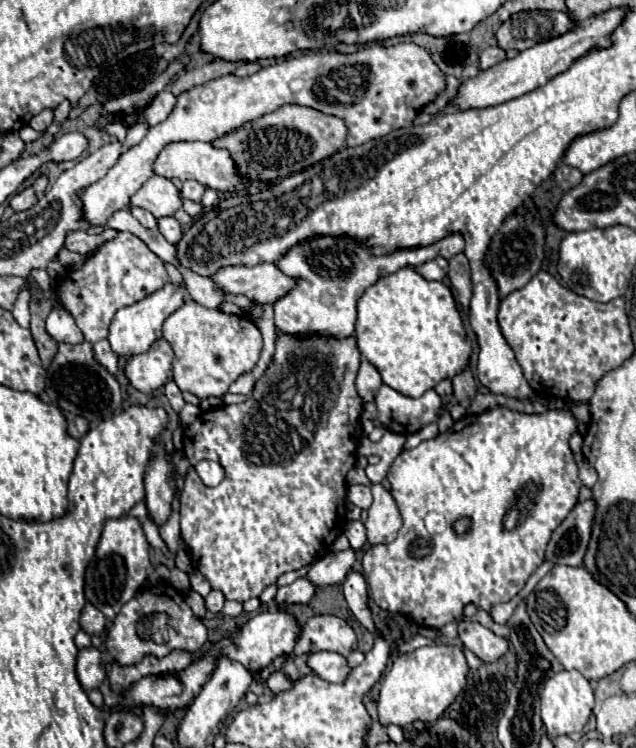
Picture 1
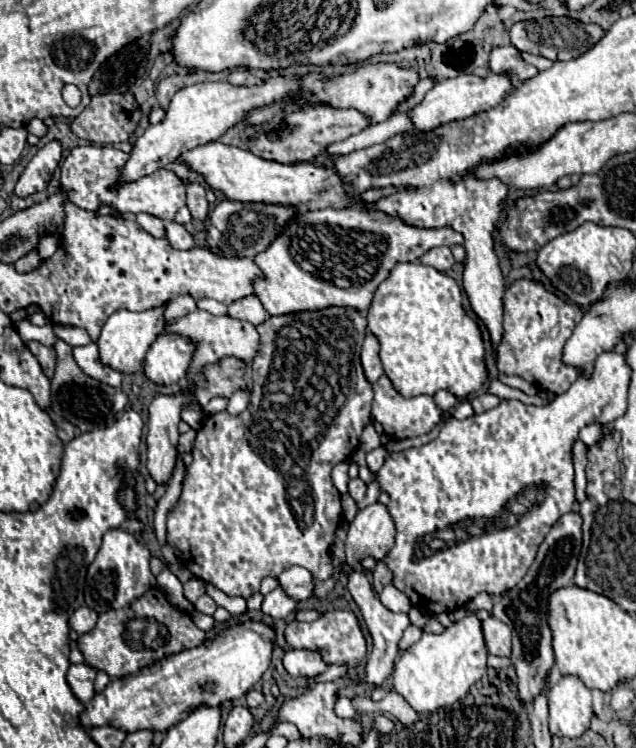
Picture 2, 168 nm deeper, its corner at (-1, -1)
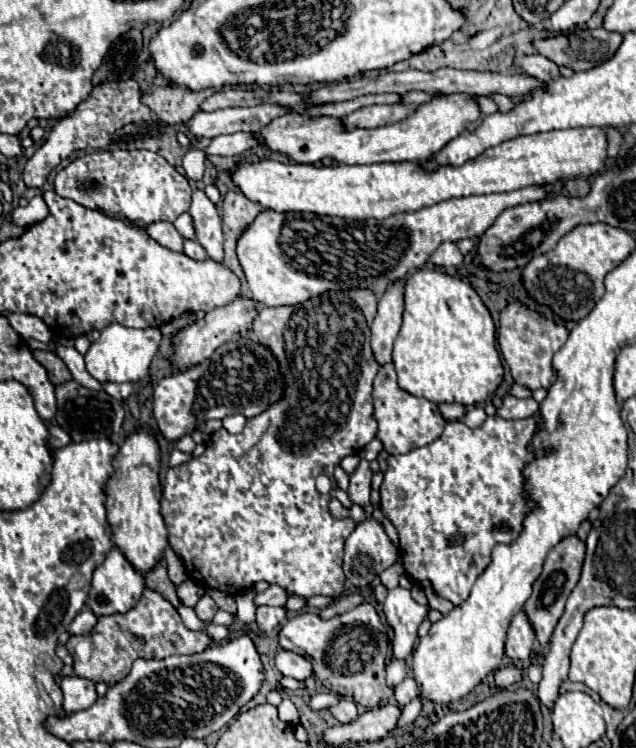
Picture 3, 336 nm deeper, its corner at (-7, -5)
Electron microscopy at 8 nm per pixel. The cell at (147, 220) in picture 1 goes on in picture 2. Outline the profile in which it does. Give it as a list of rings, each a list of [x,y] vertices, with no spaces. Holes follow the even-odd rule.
[[[139,213],[137,215],[137,223],[153,237],[165,237],[165,221],[147,213]]]

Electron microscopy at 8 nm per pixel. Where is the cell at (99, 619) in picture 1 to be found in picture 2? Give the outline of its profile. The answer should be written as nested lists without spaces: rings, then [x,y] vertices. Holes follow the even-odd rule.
[[[79,607],[79,609],[69,617],[69,627],[71,627],[73,631],[77,631],[79,635],[91,631],[91,629],[95,627],[95,623],[97,623],[97,613],[95,613],[93,609],[89,609],[89,607]]]

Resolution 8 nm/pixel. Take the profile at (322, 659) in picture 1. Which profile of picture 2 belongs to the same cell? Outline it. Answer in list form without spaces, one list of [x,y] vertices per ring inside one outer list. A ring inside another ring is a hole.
[[[289,649],[283,655],[283,667],[293,677],[315,677],[315,675],[327,671],[327,665],[321,659],[319,651]]]

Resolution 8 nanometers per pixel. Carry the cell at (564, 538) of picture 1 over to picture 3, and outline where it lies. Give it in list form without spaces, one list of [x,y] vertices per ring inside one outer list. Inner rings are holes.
[[[565,535],[547,555],[545,563],[543,563],[543,571],[539,575],[539,579],[533,583],[533,593],[531,597],[525,601],[523,605],[523,613],[527,615],[533,631],[535,631],[535,653],[537,655],[545,655],[547,651],[547,643],[553,635],[553,629],[559,621],[559,617],[563,615],[567,597],[571,595],[573,587],[579,581],[581,575],[581,565],[583,565],[583,557],[585,557],[585,543],[577,537],[577,535]]]

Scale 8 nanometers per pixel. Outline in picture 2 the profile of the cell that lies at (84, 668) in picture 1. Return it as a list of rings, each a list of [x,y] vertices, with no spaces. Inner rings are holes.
[[[81,663],[81,665],[71,665],[65,679],[73,691],[73,695],[81,701],[81,703],[87,703],[95,691],[93,691],[93,681],[95,681],[95,675],[97,671],[91,669],[89,665]]]

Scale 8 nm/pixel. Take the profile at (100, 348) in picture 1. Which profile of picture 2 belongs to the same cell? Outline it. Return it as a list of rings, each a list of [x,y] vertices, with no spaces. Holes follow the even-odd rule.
[[[95,343],[85,347],[73,347],[73,359],[81,367],[81,371],[85,371],[85,375],[89,375],[91,379],[97,379],[105,385],[121,389],[121,373],[99,363],[99,351]]]

